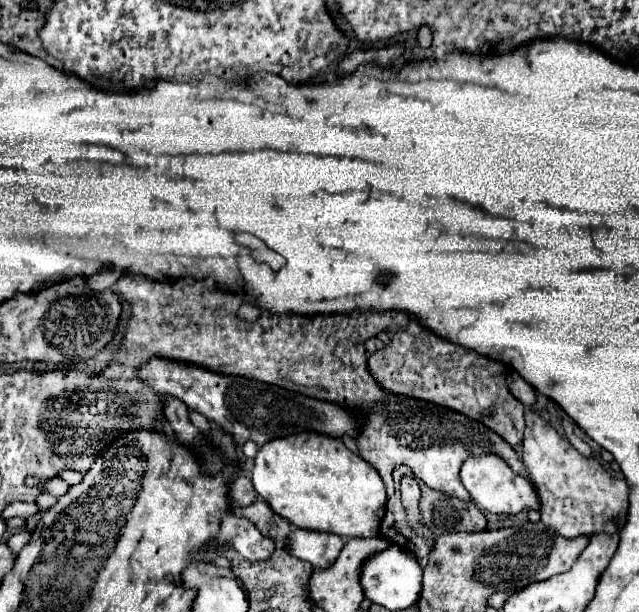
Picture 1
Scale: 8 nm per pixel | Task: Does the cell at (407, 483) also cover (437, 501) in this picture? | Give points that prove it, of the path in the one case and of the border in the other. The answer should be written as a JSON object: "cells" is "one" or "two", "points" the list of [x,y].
{"cells":"two","points":[[417,481],[418,486],[421,490],[420,501],[418,502],[421,523],[424,524],[424,526],[428,528],[428,530],[433,534],[433,538]]}

